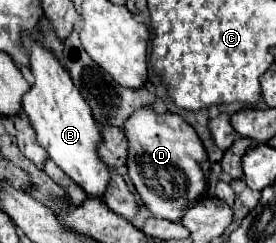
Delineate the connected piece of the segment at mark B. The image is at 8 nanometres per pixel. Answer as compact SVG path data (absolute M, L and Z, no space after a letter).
M29 38L25 46L31 52L31 72L35 76L35 84L23 96L23 110L37 132L39 144L49 152L49 158L87 192L87 196L103 198L111 180L111 168L99 158L97 148L101 142L101 130L93 120L91 108L71 82L69 72L59 64L51 50Z

